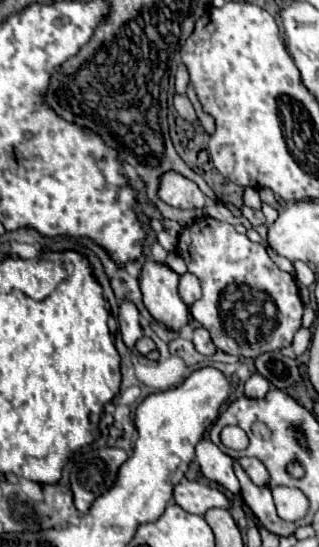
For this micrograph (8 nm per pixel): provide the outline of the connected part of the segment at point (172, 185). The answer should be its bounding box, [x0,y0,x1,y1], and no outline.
[157,172,207,210]

